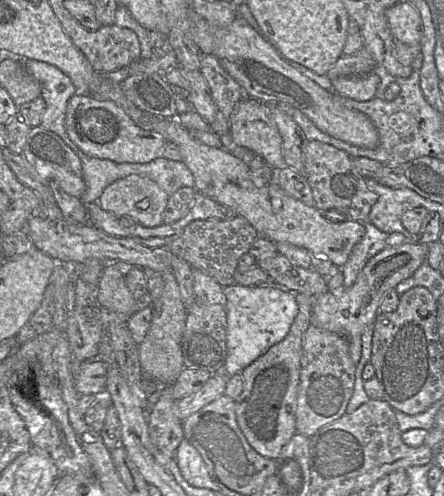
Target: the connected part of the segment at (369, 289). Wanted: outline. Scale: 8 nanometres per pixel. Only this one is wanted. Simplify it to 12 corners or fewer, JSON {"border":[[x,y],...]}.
{"border":[[407,241],[368,261],[351,287],[315,300],[311,325],[343,336],[357,365],[385,293],[427,260]]}

